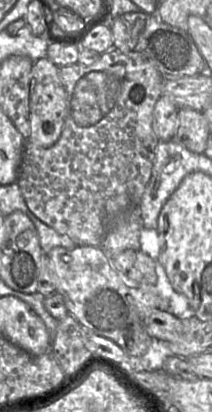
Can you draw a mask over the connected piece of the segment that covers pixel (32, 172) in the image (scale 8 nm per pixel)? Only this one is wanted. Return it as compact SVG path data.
M114 48L102 53L92 65L87 66L76 62L72 65L59 67L59 77L66 92L66 112L61 135L58 141L50 147L33 144L31 141L25 142L16 183L20 188L25 205L37 219L59 234L68 236L77 245L102 248L102 243L113 225L129 210L134 210L139 205L145 186L151 177L155 148L159 142L152 127L153 110L159 97L163 94L165 79L142 53L136 50L123 53Z

